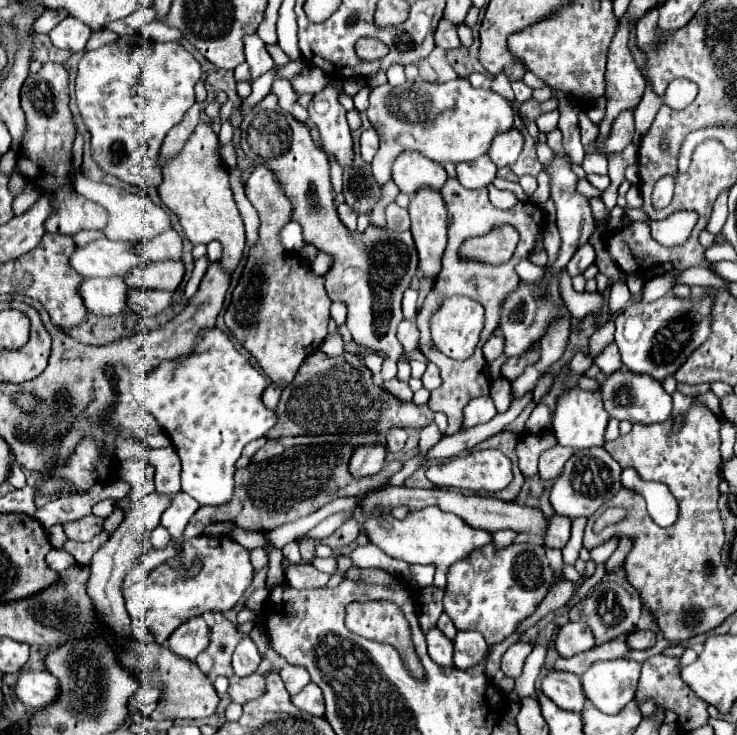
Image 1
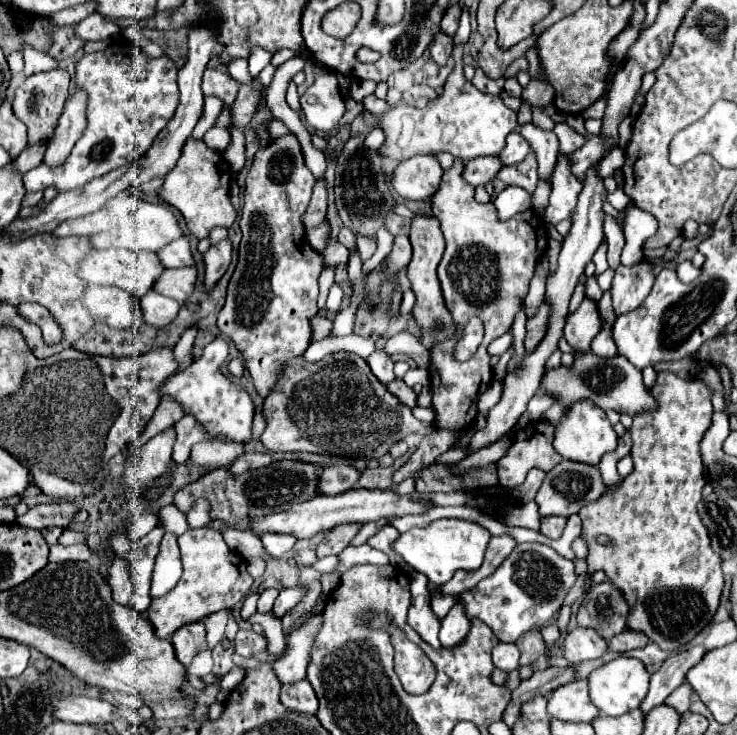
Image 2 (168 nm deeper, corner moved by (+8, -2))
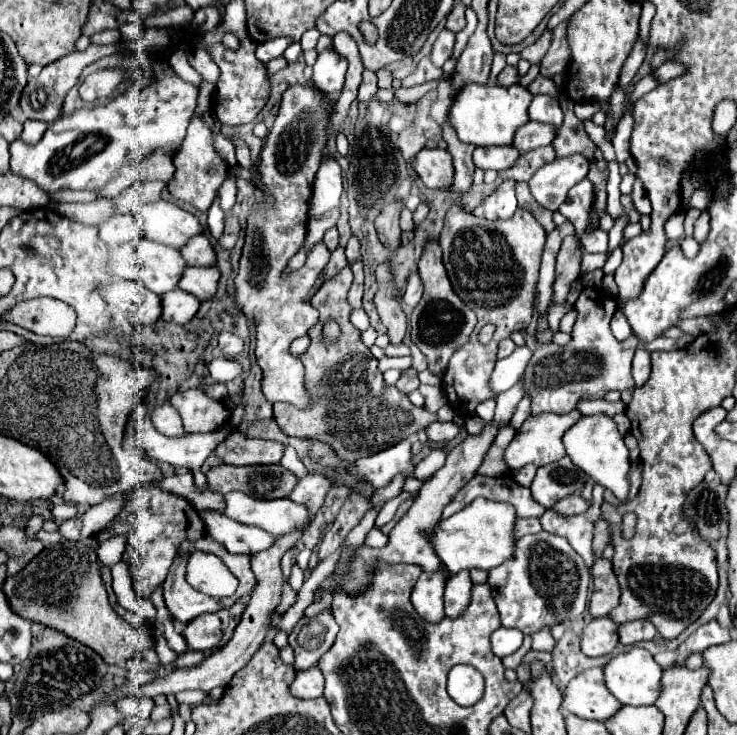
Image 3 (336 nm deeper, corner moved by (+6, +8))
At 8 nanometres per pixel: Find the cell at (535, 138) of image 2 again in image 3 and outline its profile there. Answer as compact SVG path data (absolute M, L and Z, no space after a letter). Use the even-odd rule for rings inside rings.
M533 97L531 107L529 107L529 119L531 121L539 121L539 123L549 123L555 125L553 129L559 131L561 123L563 123L563 113L559 107L559 101L553 97Z

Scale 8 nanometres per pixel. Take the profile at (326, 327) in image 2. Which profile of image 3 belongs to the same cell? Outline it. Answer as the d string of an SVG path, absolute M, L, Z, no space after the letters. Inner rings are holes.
M347 265L333 279L327 279L311 299L311 305L321 317L319 323L309 329L311 345L299 359L305 365L305 389L309 397L313 397L313 407L297 409L291 403L273 405L273 417L285 435L323 441L345 461L371 457L437 421L435 413L429 413L425 407L415 407L405 393L383 381L377 369L379 361L361 343L361 331L349 321L351 305L347 303L347 291L351 283L353 273ZM327 321L337 321L341 329L341 335L331 343L323 337L323 325Z

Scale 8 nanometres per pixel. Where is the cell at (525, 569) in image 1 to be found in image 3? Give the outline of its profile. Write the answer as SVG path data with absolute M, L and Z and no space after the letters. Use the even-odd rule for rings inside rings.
M541 531L521 537L515 543L513 557L489 571L487 583L491 585L501 625L519 629L523 635L533 635L541 627L575 619L587 609L589 569L569 541L553 533Z

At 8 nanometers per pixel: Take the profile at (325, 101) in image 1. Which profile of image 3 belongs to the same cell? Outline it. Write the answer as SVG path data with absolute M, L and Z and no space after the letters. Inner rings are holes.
M325 49L319 53L313 65L313 85L323 95L337 95L343 89L345 81L345 59L337 57L333 49Z

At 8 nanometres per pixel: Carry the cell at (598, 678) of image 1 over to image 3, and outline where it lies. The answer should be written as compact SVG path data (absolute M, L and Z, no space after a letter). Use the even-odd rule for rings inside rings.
M631 647L625 653L615 655L603 667L605 685L611 691L611 695L617 697L617 701L621 705L653 705L655 699L659 697L661 673L663 673L663 669L655 663L651 653L647 649L643 649L643 647Z

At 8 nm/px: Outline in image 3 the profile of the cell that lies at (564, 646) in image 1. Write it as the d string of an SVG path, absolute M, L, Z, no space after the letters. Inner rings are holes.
M609 617L593 619L581 633L581 651L587 657L607 655L617 643L617 623L613 623Z

